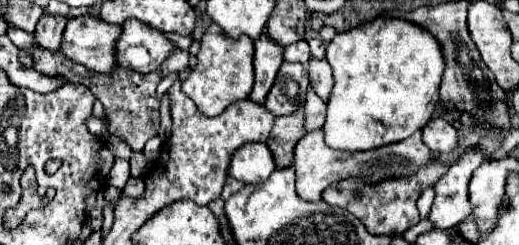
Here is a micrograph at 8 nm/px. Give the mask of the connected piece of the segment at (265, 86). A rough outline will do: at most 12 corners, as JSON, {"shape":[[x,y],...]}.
{"shape":[[254,41],[256,83],[250,101],[264,103],[282,65],[282,47]]}

